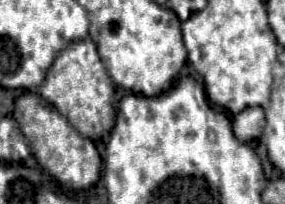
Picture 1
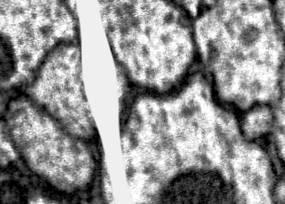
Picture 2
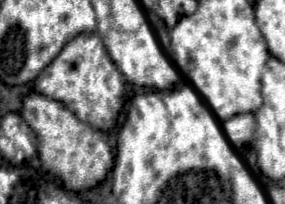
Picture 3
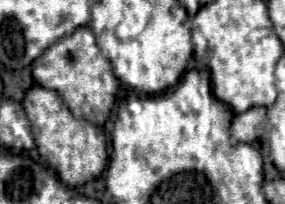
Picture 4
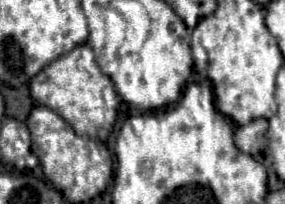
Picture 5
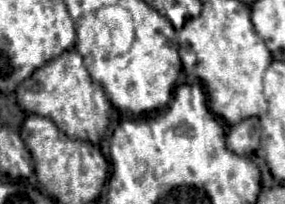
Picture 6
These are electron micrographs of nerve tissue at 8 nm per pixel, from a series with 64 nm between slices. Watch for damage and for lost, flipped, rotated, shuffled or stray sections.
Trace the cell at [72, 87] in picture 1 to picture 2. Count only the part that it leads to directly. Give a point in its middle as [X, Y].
[64, 86]

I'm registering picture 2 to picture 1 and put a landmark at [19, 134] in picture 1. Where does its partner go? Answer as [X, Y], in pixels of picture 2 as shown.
[8, 136]

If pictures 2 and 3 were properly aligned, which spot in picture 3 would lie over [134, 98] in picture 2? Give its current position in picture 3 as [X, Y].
[133, 94]

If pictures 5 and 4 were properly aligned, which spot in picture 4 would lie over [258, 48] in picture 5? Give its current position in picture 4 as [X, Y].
[259, 37]

